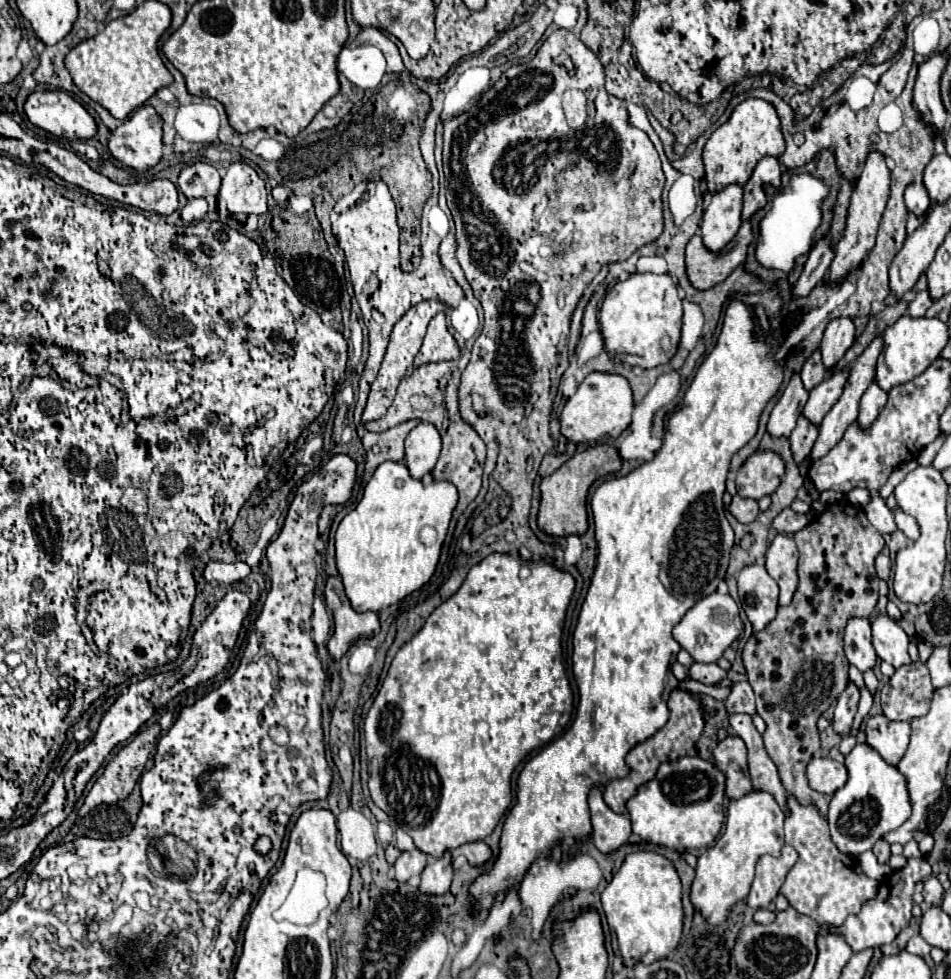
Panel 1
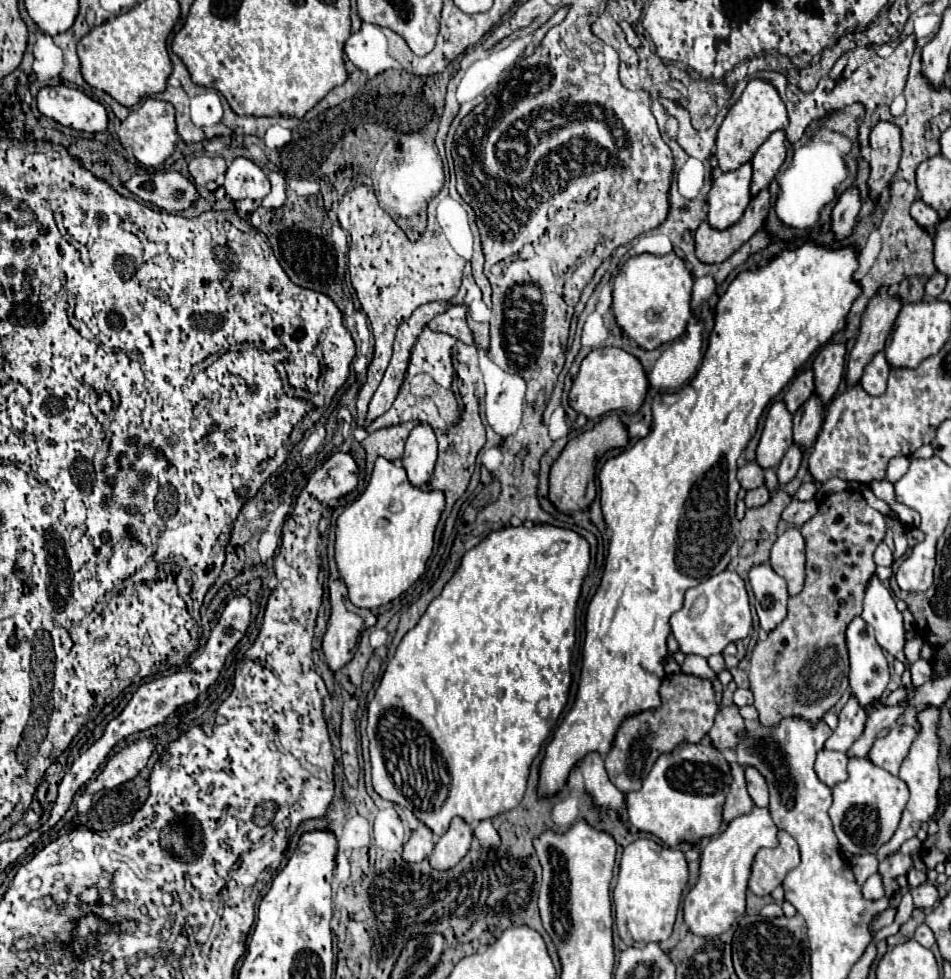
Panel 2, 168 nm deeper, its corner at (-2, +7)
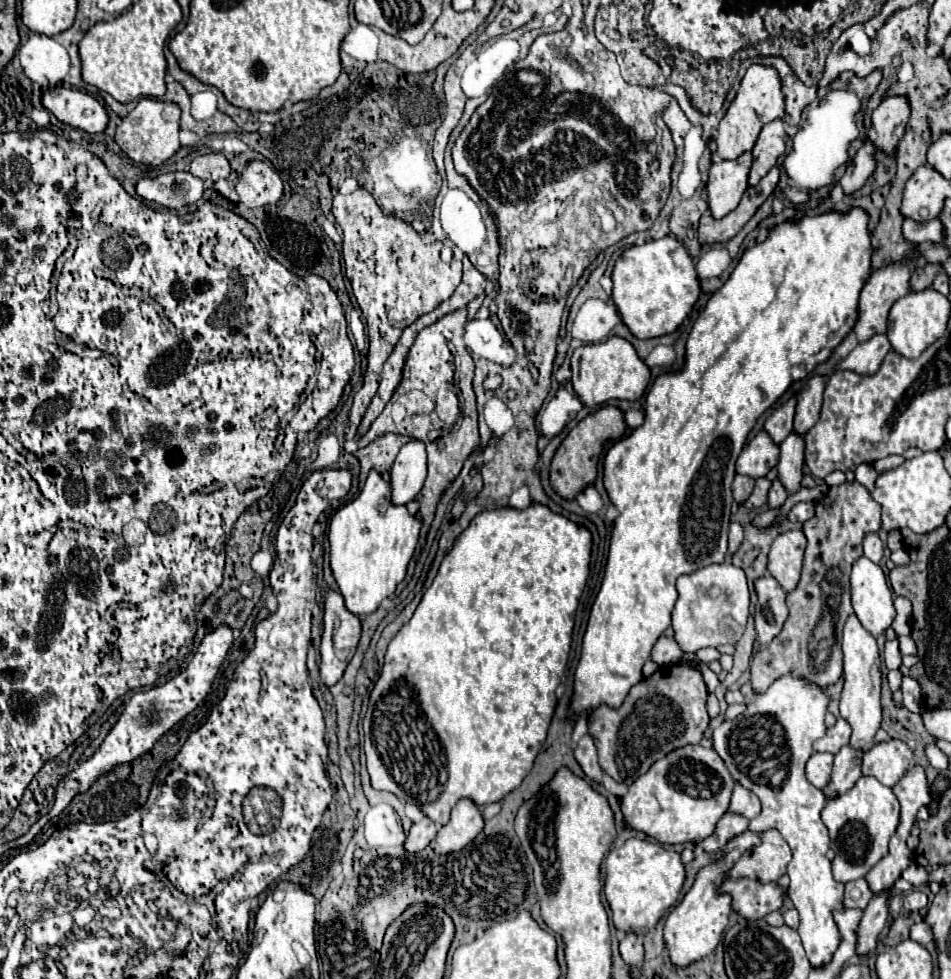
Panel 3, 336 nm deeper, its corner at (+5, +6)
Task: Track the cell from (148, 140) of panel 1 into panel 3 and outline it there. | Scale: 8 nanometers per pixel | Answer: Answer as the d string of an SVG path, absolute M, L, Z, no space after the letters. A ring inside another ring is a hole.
M142 98L138 106L126 118L122 118L122 124L116 128L114 140L122 148L122 152L134 162L146 166L160 166L178 152L180 148L178 132L180 132L180 108L174 102Z

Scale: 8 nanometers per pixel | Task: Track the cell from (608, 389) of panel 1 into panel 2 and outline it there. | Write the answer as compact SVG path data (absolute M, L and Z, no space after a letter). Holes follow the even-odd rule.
M603 347L589 353L581 363L579 375L569 391L569 405L587 419L597 419L611 411L623 411L627 415L635 415L643 405L647 387L649 387L647 375L641 363L633 355L629 355L623 349Z

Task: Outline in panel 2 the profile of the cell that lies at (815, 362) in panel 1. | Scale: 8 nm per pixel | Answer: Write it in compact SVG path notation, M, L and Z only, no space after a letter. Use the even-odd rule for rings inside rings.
M805 369L801 371L795 381L791 383L787 395L785 395L785 403L787 403L787 409L791 413L795 413L799 409L799 405L803 405L811 395L813 395L813 389L815 389L815 377L813 377L813 369Z

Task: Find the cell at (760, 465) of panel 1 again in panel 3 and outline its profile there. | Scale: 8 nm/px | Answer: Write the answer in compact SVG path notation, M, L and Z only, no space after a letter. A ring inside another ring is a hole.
M736 474L736 478L734 478L734 484L732 484L734 500L736 500L738 504L746 502L746 500L748 500L748 496L752 494L752 490L754 490L754 480L752 480L750 476L742 476L742 474Z

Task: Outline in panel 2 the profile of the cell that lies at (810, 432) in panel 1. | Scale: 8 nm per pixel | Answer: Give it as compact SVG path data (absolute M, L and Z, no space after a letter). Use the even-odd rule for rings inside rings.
M793 443L793 445L787 449L785 457L781 459L781 463L779 463L779 467L777 467L777 477L779 477L779 483L781 483L781 485L787 483L787 481L791 481L791 479L795 477L797 469L799 469L799 465L801 465L801 459L803 459L803 451L801 451L801 447L799 447L797 443Z

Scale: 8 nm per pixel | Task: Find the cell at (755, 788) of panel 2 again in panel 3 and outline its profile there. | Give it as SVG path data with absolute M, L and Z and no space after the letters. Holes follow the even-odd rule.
M736 784L734 794L732 794L732 802L730 802L730 812L752 820L760 814L760 800L756 794L752 794L746 788L740 788L740 784Z

